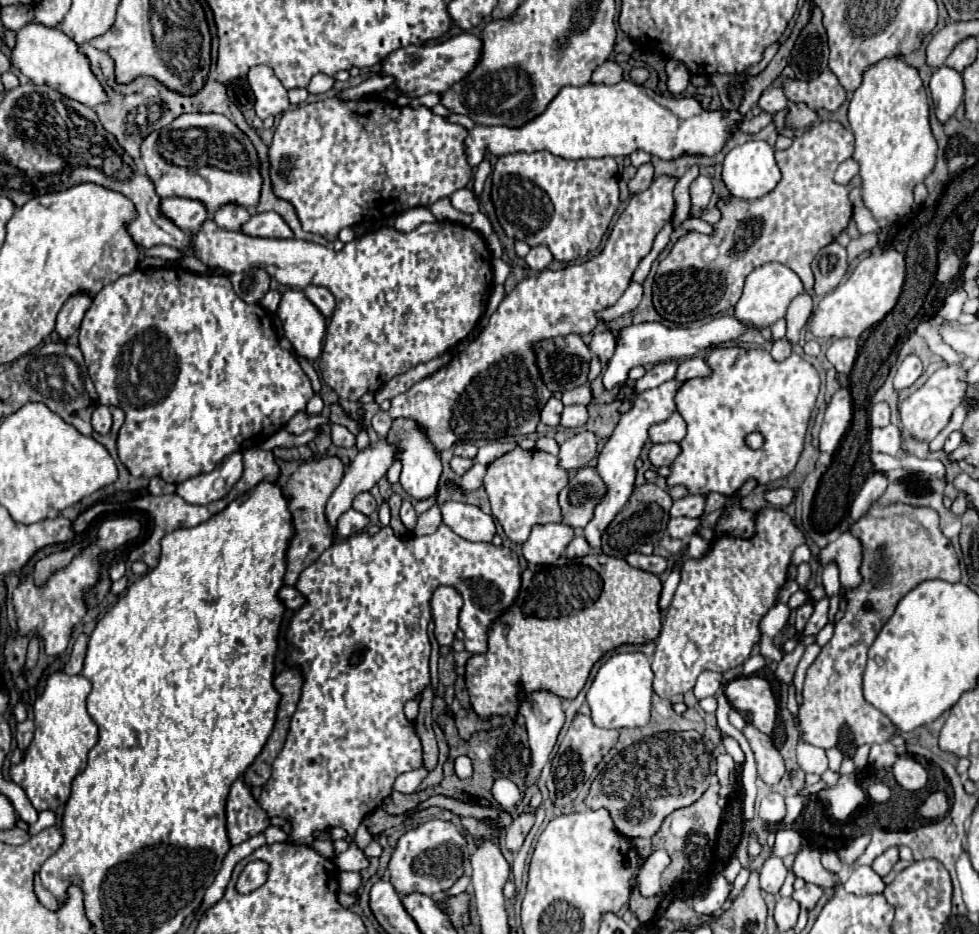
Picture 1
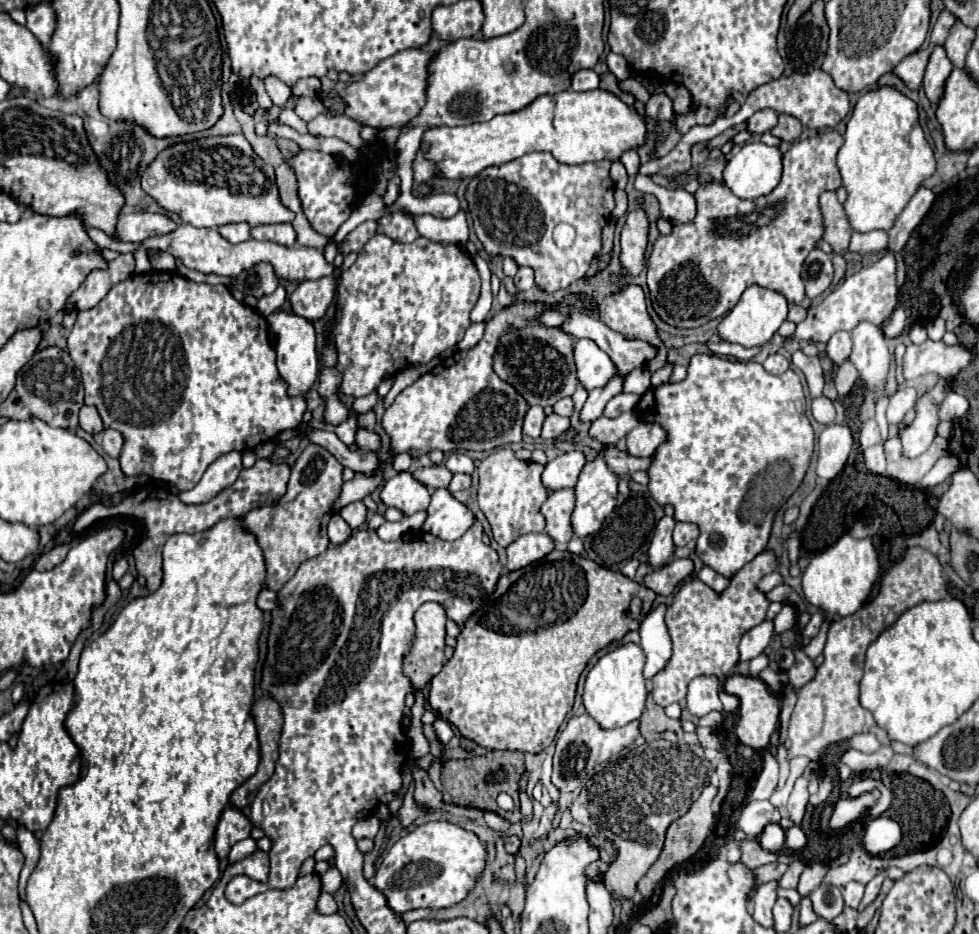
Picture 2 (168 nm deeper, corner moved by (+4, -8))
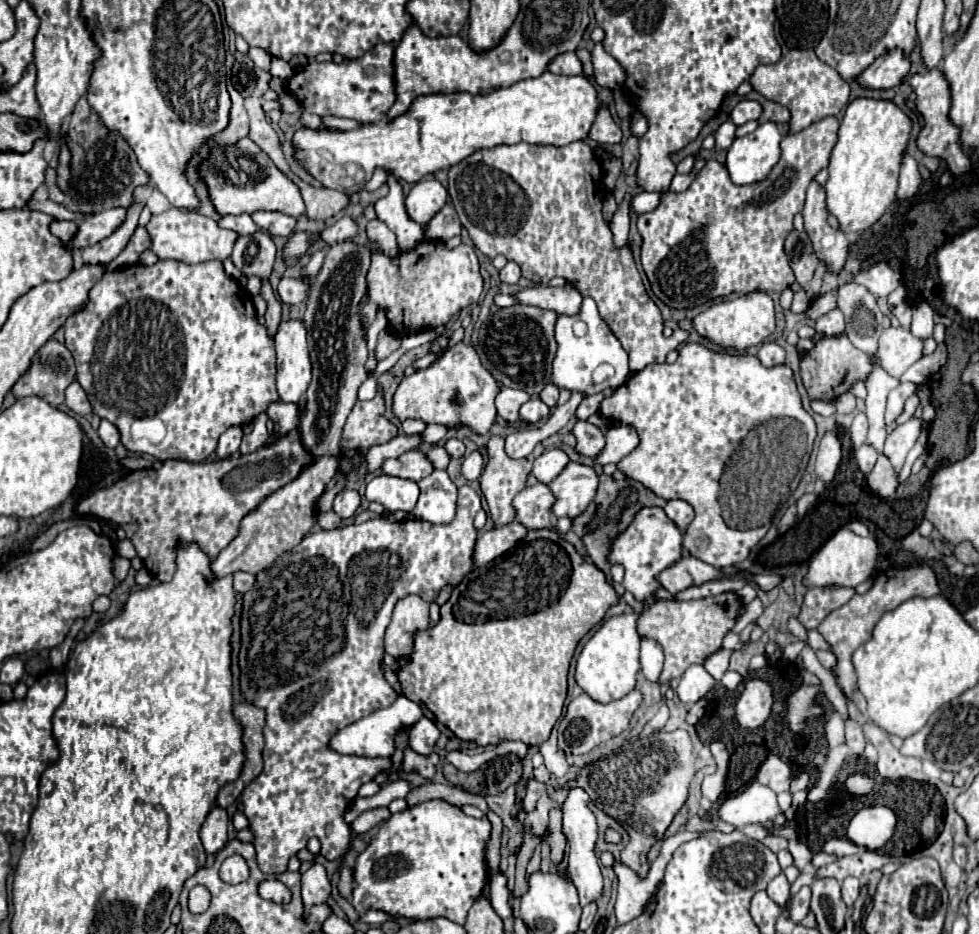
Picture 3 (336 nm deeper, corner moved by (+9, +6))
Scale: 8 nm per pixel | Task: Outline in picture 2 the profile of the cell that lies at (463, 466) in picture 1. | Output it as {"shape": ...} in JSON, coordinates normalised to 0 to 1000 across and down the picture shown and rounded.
{"shape":[[[448,497],[448,499],[438,499],[438,501],[424,501],[420,505],[424,510],[424,514],[428,514],[430,518],[434,518],[436,522],[440,525],[446,525],[446,522],[457,522],[459,516],[461,516],[461,505],[455,501],[455,497]]]}

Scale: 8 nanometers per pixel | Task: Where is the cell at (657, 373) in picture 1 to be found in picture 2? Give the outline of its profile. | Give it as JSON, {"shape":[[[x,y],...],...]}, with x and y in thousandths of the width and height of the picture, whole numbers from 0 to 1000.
{"shape":[[[634,420],[634,422],[626,424],[626,426],[620,430],[616,443],[618,443],[620,448],[628,448],[628,445],[632,445],[632,443],[636,443],[636,441],[647,439],[647,437],[651,435],[651,430],[653,430],[653,424],[651,424],[651,422],[638,422],[638,420]]]}

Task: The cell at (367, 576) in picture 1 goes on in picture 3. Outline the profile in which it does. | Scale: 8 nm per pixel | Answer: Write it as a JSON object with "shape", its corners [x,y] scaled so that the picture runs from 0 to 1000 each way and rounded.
{"shape":[[[480,520],[468,522],[468,529],[470,546],[466,555],[454,563],[431,557],[396,559],[384,555],[315,572],[300,589],[288,593],[276,610],[264,615],[270,617],[270,627],[261,625],[259,632],[249,636],[245,737],[253,752],[272,760],[272,799],[270,824],[249,844],[247,861],[249,874],[259,891],[264,927],[270,936],[292,934],[294,919],[313,908],[313,895],[323,895],[329,901],[329,916],[333,921],[347,921],[360,910],[360,891],[351,880],[351,869],[364,854],[368,842],[382,835],[386,827],[396,824],[400,816],[398,812],[378,814],[372,809],[349,809],[337,801],[337,792],[347,779],[396,758],[407,747],[390,717],[392,679],[404,645],[417,636],[427,636],[435,645],[443,645],[454,627],[468,627],[482,612],[488,576],[484,552],[490,546],[490,531]]]}

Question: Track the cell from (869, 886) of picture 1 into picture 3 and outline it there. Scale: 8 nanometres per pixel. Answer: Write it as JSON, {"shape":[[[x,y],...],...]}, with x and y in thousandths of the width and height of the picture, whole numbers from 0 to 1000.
{"shape":[[[866,938],[862,944],[860,944],[860,964],[864,966],[866,972],[870,972],[874,959],[876,959],[876,953],[878,953],[878,942],[872,940],[872,938]]]}

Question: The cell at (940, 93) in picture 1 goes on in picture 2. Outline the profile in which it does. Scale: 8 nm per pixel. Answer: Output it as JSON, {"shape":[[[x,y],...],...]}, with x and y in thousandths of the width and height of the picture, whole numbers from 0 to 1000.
{"shape":[[[955,49],[949,60],[949,69],[945,73],[945,86],[943,86],[943,96],[953,113],[959,109],[959,105],[963,101],[963,90],[965,90],[967,81],[971,79],[971,75],[973,75],[973,69],[967,62],[965,51]]]}

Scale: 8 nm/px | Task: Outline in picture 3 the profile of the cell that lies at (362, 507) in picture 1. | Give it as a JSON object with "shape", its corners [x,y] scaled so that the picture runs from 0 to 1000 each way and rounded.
{"shape":[[[351,525],[351,527],[347,527],[347,529],[343,531],[339,546],[341,546],[347,555],[355,557],[355,555],[360,555],[360,552],[364,550],[366,542],[368,542],[368,529],[366,529],[364,525]]]}

